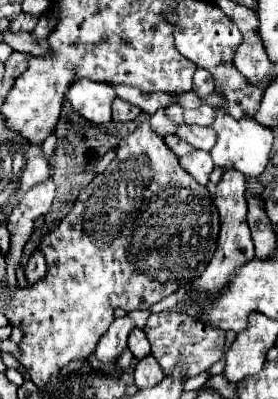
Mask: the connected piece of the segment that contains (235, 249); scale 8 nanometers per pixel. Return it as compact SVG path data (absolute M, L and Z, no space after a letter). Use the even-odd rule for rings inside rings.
M225 169L221 181L217 183L217 191L215 191L213 199L215 199L217 211L221 215L221 233L219 233L219 241L217 241L217 251L193 287L223 287L223 283L227 283L227 279L231 279L235 269L239 269L243 263L247 263L255 257L251 233L247 227L247 219L245 219L245 215L247 215L245 175L237 169Z

